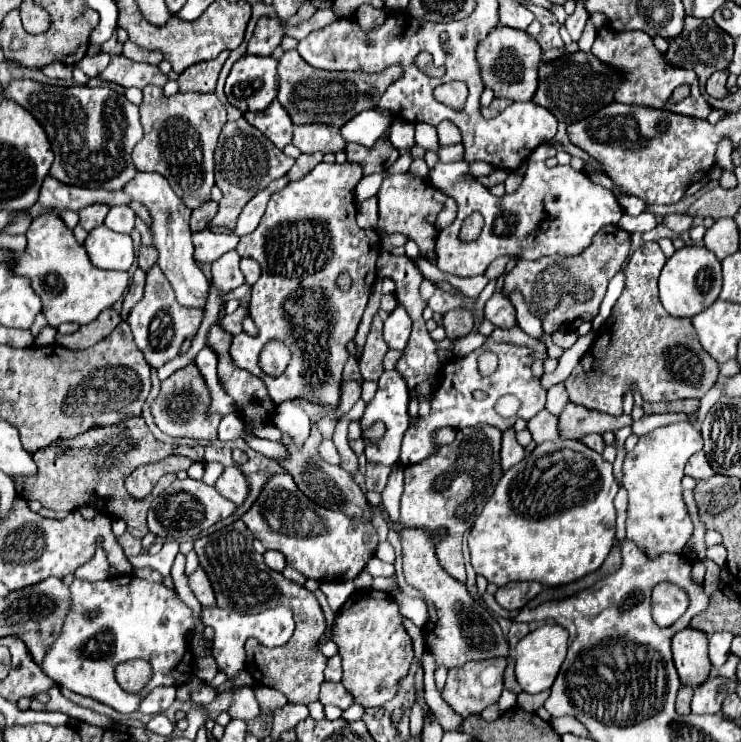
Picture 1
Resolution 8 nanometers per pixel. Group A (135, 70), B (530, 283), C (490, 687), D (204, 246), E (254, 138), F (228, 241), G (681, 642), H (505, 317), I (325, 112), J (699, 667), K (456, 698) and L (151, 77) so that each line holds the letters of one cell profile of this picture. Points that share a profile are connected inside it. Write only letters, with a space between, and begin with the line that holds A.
A L
B
C K
D F
E
G J
H
I

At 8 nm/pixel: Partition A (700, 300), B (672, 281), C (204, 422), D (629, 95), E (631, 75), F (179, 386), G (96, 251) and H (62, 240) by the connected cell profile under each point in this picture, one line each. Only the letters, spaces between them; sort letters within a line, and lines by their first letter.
A B
C F
D E
G
H

